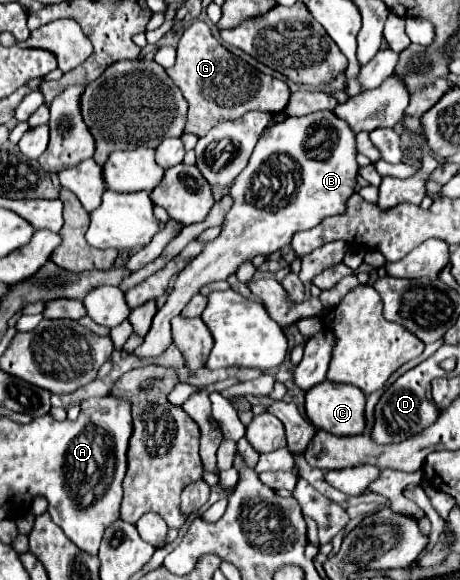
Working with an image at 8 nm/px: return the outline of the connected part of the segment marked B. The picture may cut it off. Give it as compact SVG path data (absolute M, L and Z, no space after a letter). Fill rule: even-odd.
M329 110L313 112L313 114L307 114L307 116L299 116L299 118L287 118L285 122L279 122L279 124L271 126L269 130L265 130L263 136L261 136L261 140L255 146L255 152L253 152L247 168L231 184L229 194L233 196L235 204L233 204L233 208L225 216L225 228L223 228L223 232L219 234L219 238L215 238L213 242L209 242L203 248L203 252L185 266L183 272L179 272L179 276L175 280L173 292L167 296L167 302L163 304L163 308L155 314L153 324L151 324L151 330L147 332L143 344L133 354L137 358L157 358L157 356L161 356L169 348L169 344L171 344L171 326L169 326L171 318L177 316L177 314L181 314L181 310L185 308L185 304L205 284L215 282L215 280L225 280L227 276L235 274L235 270L237 270L239 264L243 264L245 260L249 260L249 258L253 258L257 254L273 254L273 252L289 246L289 242L291 242L291 238L293 238L293 234L297 230L309 230L309 228L317 226L327 216L345 214L345 200L355 194L355 182L357 182L357 170L359 170L359 164L357 164L355 156L357 156L357 150L355 150L355 134L351 132L349 126L345 126L345 122L341 122ZM315 128L325 130L325 140L319 146L311 144L311 136L315 134ZM277 154L289 156L299 166L301 184L297 186L297 192L295 192L293 198L289 198L289 202L287 200L283 202L283 198L279 198L275 194L275 190L271 188L271 180L269 180L271 166L269 166L269 160L271 160L271 156L277 156Z

